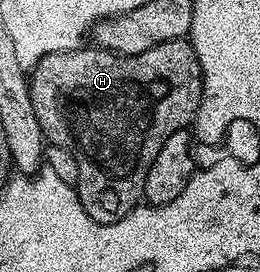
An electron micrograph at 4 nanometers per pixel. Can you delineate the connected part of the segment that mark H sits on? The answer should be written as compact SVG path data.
M187 39L161 41L161 45L153 45L153 49L145 49L145 53L137 53L136 55L117 55L114 51L104 51L94 45L84 45L78 51L53 53L42 59L33 68L29 75L29 82L33 113L37 113L37 121L43 130L43 138L50 146L69 149L69 153L73 153L79 170L77 184L79 200L85 213L89 213L89 217L95 223L116 223L135 207L140 206L143 199L145 177L149 177L149 165L153 165L153 161L157 161L157 153L161 153L161 145L165 145L165 141L169 141L169 137L173 137L173 133L186 131L194 124L195 114L203 100L203 70L197 61L197 53Z

